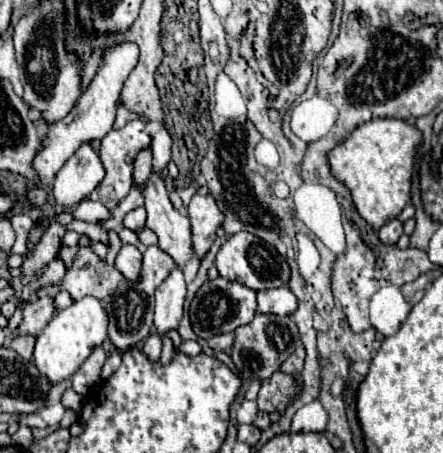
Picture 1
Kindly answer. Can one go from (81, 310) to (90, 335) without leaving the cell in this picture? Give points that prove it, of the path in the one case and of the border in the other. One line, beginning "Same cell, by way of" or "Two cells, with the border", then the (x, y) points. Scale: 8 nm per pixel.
Same cell, by way of (79, 326)

